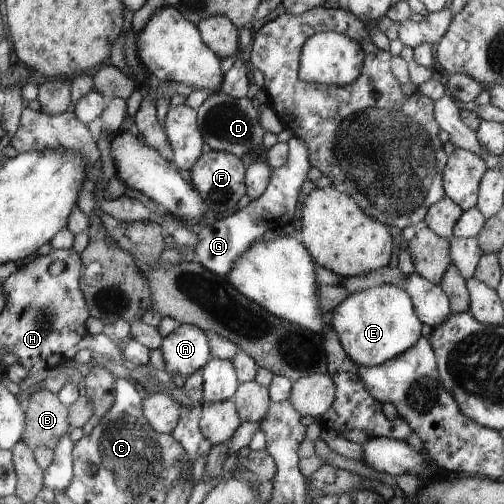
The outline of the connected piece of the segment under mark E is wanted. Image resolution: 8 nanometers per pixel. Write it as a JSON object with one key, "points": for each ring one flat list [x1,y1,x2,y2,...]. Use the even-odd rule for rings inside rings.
{"points":[[380,285,350,293,330,311,332,330,336,331,346,356,359,366,373,367,407,352,422,337,423,322,416,314,411,296,400,286]]}

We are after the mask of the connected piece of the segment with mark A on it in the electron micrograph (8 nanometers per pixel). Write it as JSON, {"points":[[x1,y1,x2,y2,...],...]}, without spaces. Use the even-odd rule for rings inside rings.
{"points":[[181,325,162,339,159,346,170,374,190,376,212,359,209,334,194,325]]}

